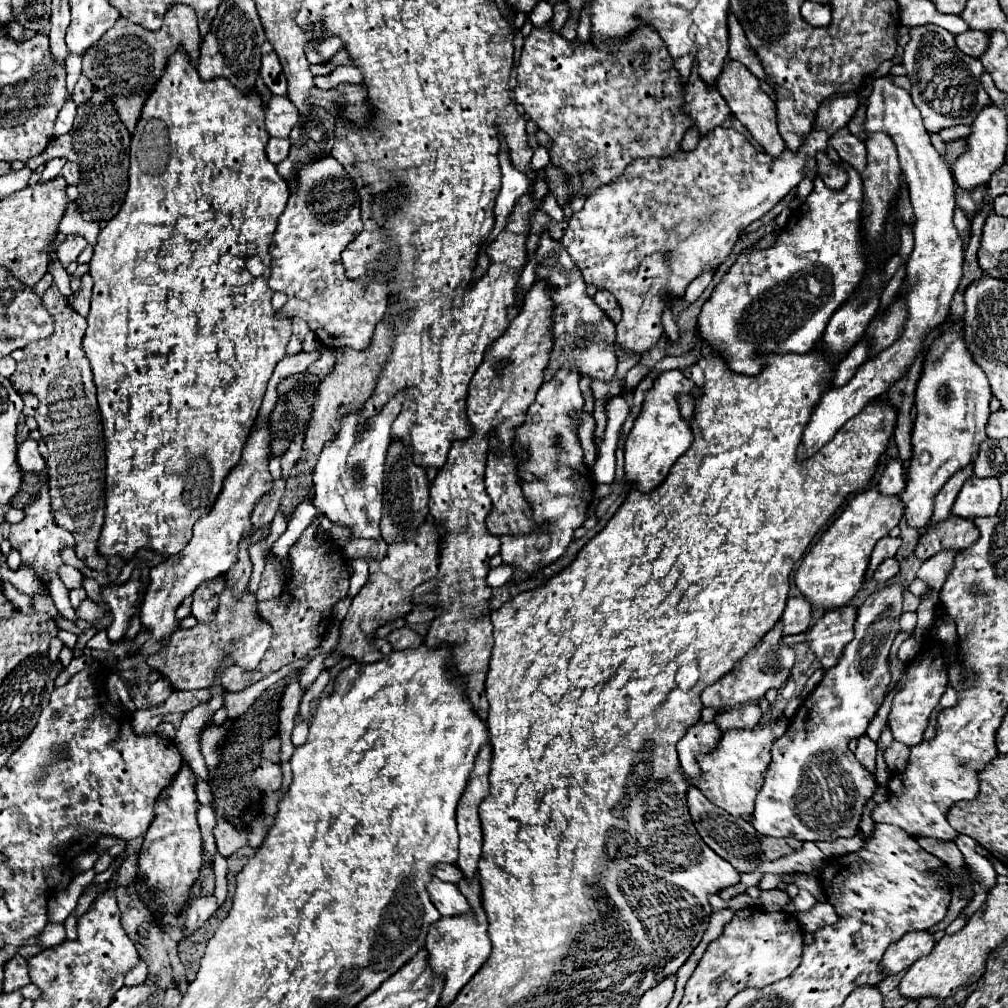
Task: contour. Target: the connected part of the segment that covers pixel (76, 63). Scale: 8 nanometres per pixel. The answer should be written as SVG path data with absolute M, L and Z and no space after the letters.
M69 54L67 56L67 62L65 62L65 68L67 68L67 92L69 95L73 92L73 86L81 74L81 56L77 54Z

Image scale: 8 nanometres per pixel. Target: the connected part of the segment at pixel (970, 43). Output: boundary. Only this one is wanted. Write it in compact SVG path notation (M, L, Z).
M967 30L957 36L957 46L961 52L965 52L973 58L981 58L983 52L987 52L987 48L989 48L989 40L991 40L991 36L987 32Z

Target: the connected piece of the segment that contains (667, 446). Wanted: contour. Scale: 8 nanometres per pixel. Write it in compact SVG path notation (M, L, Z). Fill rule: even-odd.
M665 370L657 374L653 386L645 392L641 414L637 416L625 442L625 478L631 484L635 482L641 492L649 492L659 486L673 462L691 446L693 432L689 422L681 416L679 396L691 396L693 390L695 384L681 370Z

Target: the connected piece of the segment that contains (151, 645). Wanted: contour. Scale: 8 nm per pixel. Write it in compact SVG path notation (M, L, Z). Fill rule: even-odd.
M267 428L255 430L249 436L249 440L241 452L241 460L235 468L231 468L227 480L223 480L223 488L221 488L211 512L195 522L193 538L189 540L187 548L183 548L183 552L179 552L175 556L169 556L165 562L157 564L155 568L151 568L151 586L143 600L141 622L145 628L149 628L153 632L153 636L137 650L141 656L155 654L163 646L163 642L169 638L169 634L179 626L179 622L175 620L175 608L187 596L191 596L191 592L203 580L225 574L237 562L237 548L239 548L239 540L243 536L241 532L245 532L251 526L251 512L253 512L255 504L261 500L263 494L267 494L273 488L271 474L267 470L269 440L271 440L271 432L267 432Z

